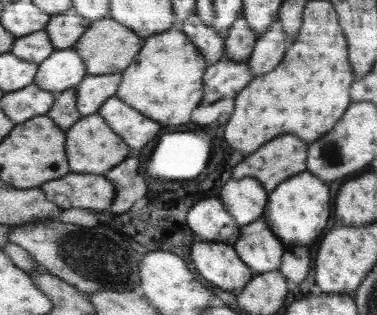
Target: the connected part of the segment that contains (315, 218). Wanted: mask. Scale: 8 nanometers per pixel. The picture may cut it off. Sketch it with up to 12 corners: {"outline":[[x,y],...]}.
{"outline":[[299,173],[270,194],[267,226],[311,244],[331,208],[327,182]]}

